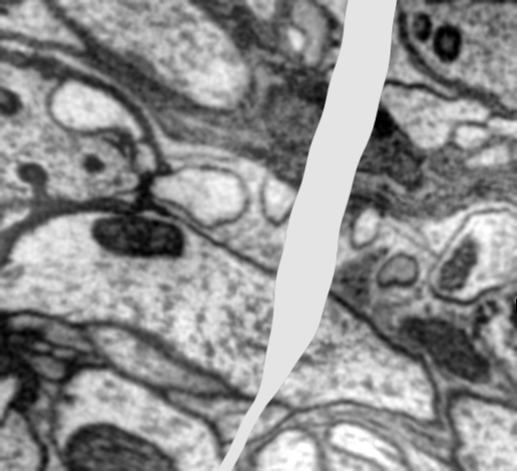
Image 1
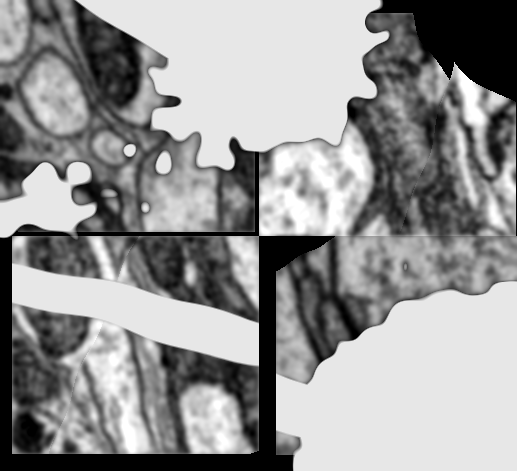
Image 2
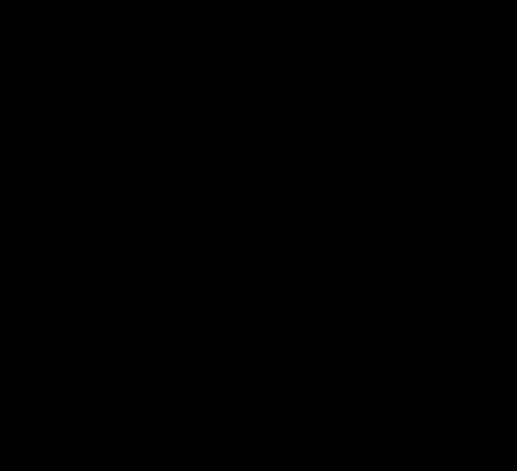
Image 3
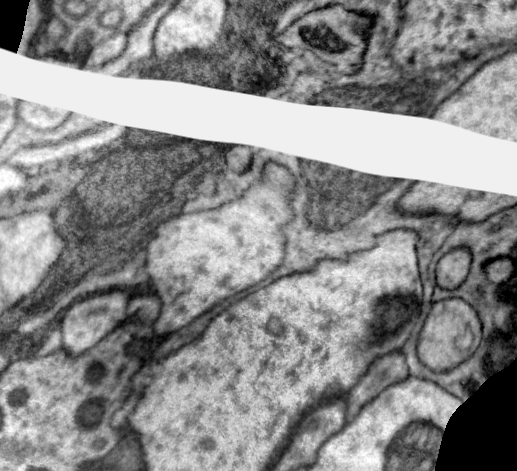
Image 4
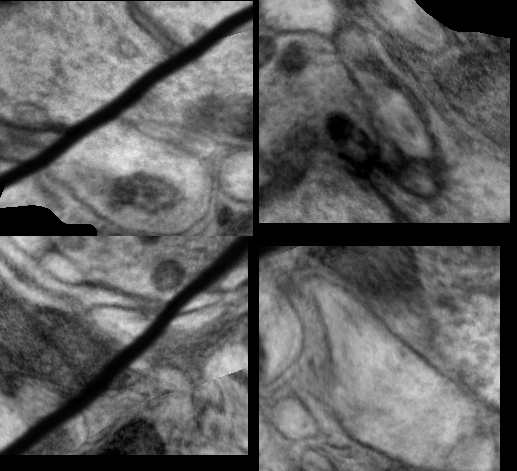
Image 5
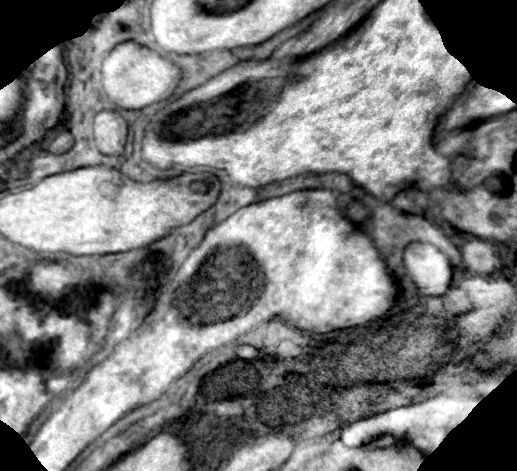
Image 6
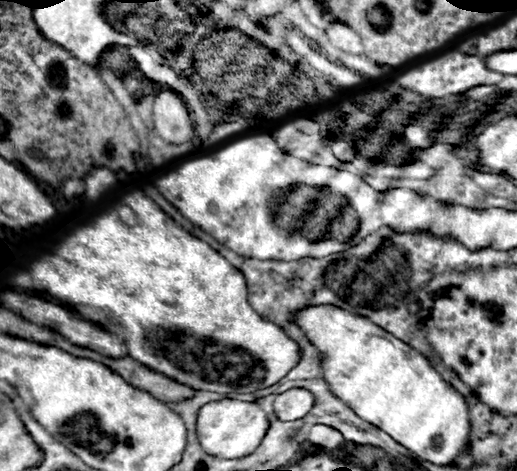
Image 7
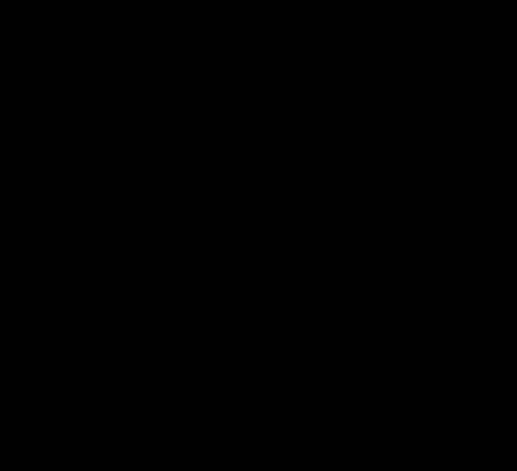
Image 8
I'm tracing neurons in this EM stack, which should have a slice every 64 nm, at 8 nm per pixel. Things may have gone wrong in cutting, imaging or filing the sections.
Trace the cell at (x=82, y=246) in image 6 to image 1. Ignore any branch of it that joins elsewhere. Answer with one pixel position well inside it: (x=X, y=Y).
(x=506, y=453)

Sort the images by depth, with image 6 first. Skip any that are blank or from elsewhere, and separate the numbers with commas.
6, 2, 7, 5, 4, 1

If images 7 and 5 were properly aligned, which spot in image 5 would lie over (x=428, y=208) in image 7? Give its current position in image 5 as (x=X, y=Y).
(x=179, y=402)

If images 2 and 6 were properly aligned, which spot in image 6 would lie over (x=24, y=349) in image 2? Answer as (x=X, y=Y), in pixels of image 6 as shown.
(x=170, y=270)

